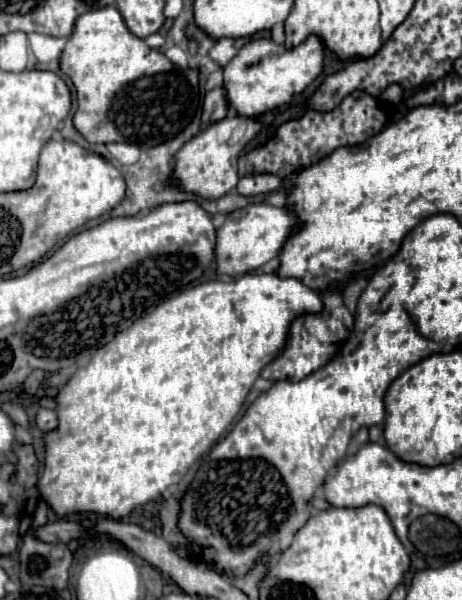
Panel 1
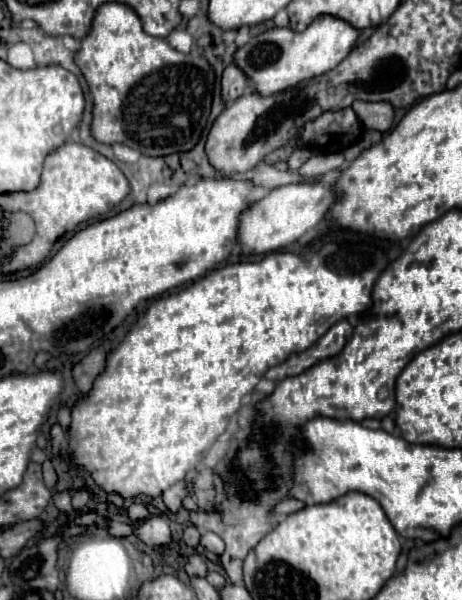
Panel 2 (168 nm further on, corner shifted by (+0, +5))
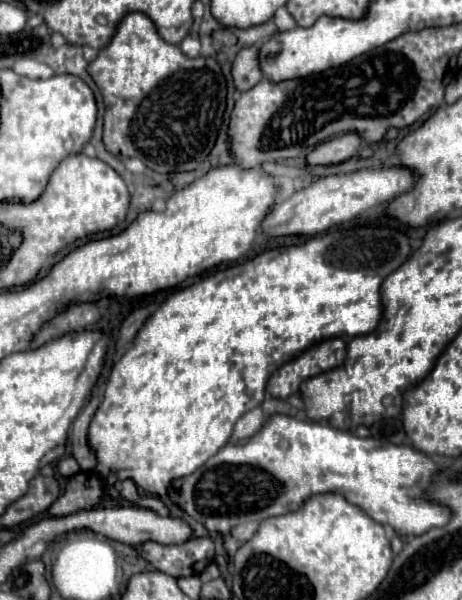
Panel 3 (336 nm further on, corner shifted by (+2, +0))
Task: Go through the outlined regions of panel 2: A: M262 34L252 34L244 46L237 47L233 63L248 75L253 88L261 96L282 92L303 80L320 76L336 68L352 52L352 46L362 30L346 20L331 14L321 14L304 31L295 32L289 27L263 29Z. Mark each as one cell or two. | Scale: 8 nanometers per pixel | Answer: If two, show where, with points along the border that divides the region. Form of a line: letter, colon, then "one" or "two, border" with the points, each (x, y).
A: one

